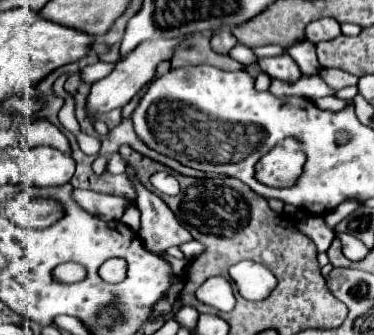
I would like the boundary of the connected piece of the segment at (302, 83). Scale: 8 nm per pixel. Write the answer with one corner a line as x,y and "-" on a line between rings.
304,75
296,83
284,83
284,81
274,79
270,93
274,93
274,95
298,95
298,97
306,97
312,101
326,97
326,95
336,95
336,91
332,91
332,87
328,87
320,79
320,75
312,75
312,77

